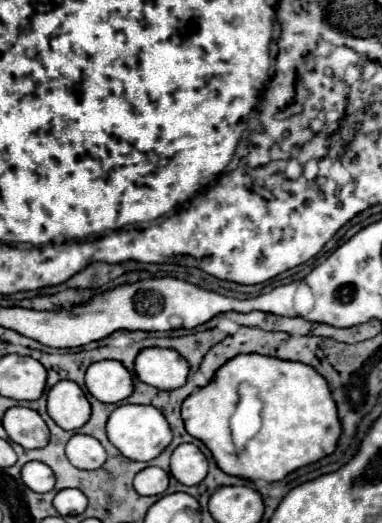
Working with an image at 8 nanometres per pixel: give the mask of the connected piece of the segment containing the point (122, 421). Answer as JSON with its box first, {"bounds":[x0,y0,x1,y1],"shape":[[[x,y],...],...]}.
{"bounds":[106,404,172,460],"shape":[[[122,404],[118,406],[106,424],[108,440],[130,460],[152,460],[156,458],[170,442],[172,442],[172,430],[160,410],[154,406],[140,406],[140,404]]]}

